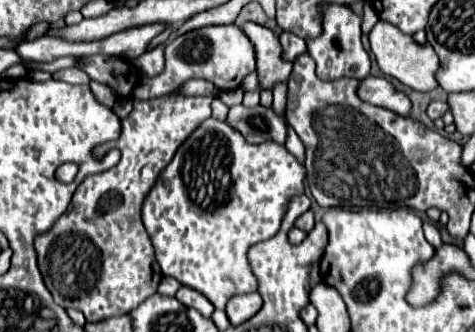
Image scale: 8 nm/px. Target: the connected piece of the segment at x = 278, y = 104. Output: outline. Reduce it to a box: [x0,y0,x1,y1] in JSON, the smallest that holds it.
[272,82,287,115]

